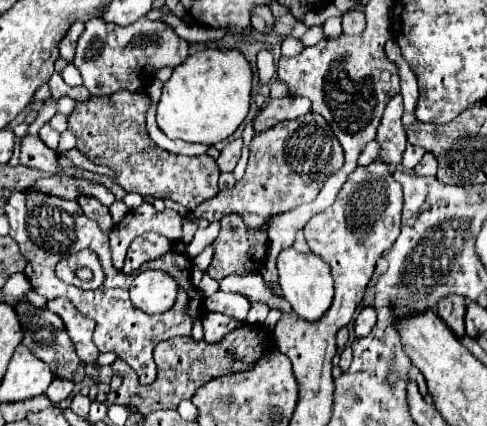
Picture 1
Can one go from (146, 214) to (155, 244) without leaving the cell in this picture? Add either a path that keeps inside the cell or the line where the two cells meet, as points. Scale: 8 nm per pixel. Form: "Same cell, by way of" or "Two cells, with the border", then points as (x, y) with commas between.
Two cells, with the border (122, 271), (129, 247), (137, 237), (147, 233), (156, 233), (165, 236), (174, 244)

